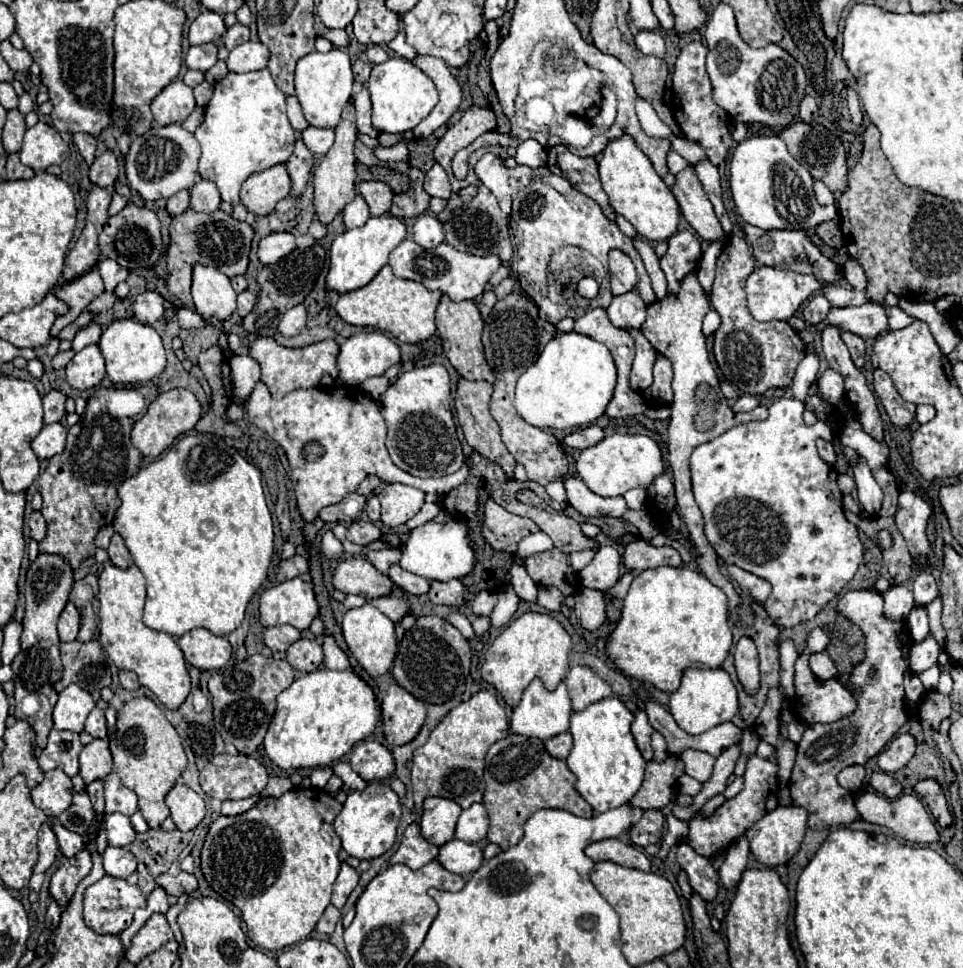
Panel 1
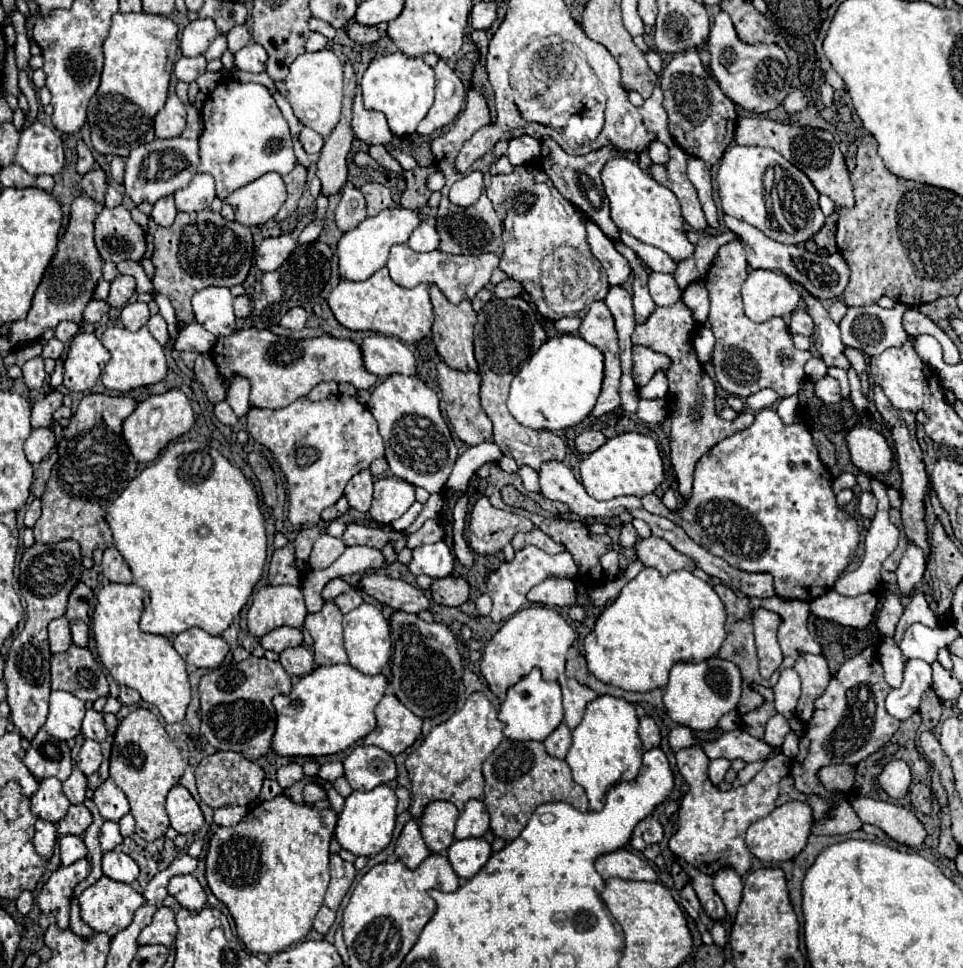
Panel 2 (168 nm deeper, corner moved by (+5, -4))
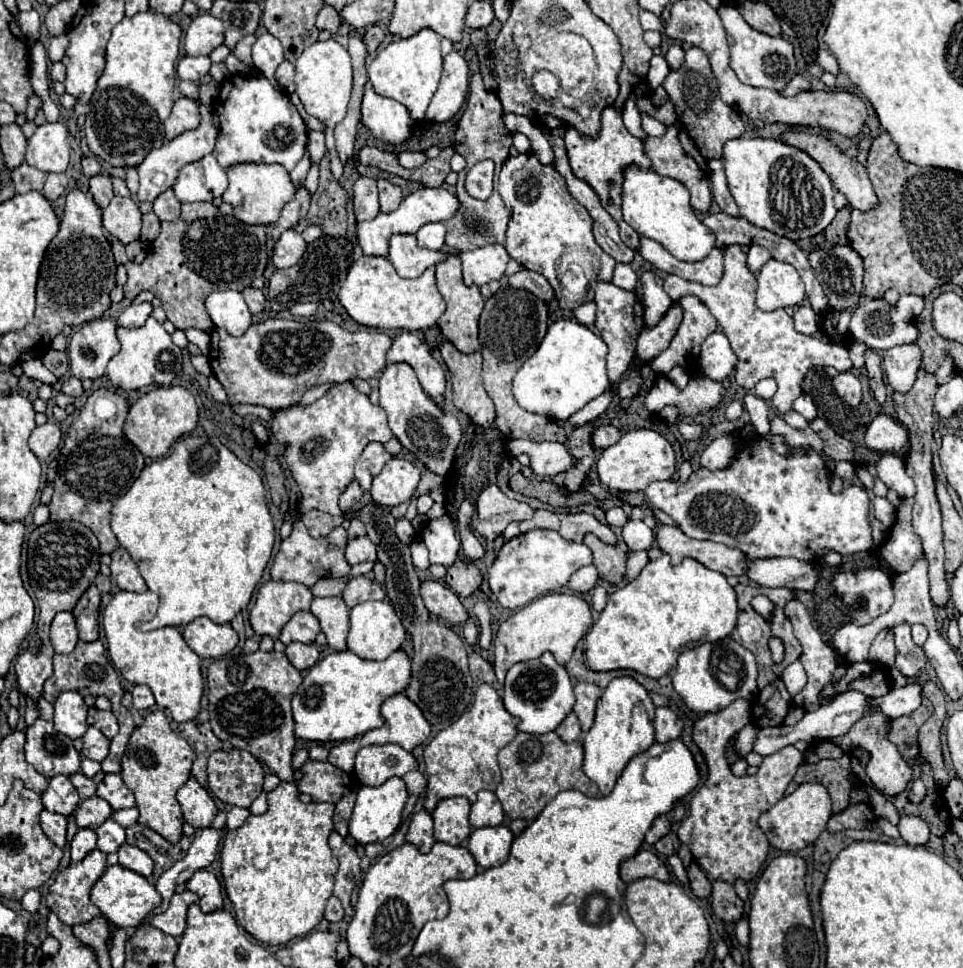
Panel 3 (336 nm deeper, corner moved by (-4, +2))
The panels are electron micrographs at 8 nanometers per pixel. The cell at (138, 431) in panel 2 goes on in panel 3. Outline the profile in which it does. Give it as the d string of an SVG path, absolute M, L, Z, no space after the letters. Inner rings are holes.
M158 386L144 394L130 406L128 418L124 422L124 436L150 458L164 456L176 438L196 428L198 422L198 406L194 396L182 386Z

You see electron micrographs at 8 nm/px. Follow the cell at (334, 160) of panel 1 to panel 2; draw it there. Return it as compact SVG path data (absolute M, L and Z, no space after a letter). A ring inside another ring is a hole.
M345 62L345 96L343 96L343 112L335 130L325 138L325 146L317 160L317 178L323 186L323 196L335 196L345 180L347 180L347 154L353 142L351 130L351 106L355 96L355 74L351 62Z

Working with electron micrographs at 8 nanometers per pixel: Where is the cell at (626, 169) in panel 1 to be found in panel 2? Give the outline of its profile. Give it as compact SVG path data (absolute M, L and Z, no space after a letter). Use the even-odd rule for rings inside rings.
M613 158L605 164L601 180L611 204L611 218L619 230L635 236L643 244L661 248L675 262L685 260L693 254L693 244L687 240L683 230L683 218L677 196L669 188L657 184L647 172L639 168L637 162L631 162L627 158Z

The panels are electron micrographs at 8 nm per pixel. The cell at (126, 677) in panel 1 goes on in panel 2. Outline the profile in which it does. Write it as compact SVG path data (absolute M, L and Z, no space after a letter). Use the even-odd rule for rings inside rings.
M121 686L119 688L119 700L121 700L121 704L137 704L141 700L141 696L139 696L137 690L127 688L127 686Z

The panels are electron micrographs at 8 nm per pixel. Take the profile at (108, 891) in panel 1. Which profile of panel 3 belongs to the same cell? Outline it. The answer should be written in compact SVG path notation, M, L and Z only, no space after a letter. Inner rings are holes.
M118 864L108 866L108 870L102 874L102 878L94 884L90 898L102 910L102 914L120 928L134 928L134 926L142 924L148 918L148 914L154 908L158 908L162 902L162 896L156 892L154 884L150 884L144 876L136 874L134 870L128 870Z

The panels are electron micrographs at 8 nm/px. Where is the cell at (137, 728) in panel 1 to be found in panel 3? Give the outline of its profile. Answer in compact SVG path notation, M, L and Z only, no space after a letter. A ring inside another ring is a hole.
M156 710L144 718L144 724L130 736L130 750L122 758L122 780L136 798L140 810L138 822L152 828L168 842L178 842L182 836L184 818L176 802L176 792L190 778L190 768L196 754L192 746L180 738L172 728L162 710Z

